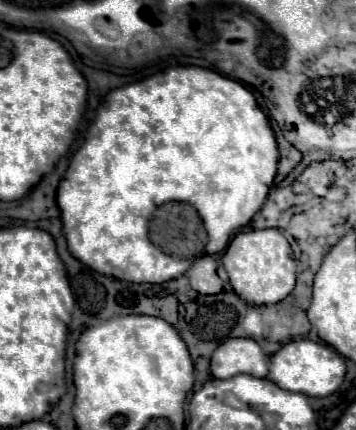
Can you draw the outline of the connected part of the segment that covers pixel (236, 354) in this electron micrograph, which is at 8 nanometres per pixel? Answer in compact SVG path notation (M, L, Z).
M227 339L211 355L211 375L215 379L229 379L239 373L253 377L267 377L269 357L253 339Z

